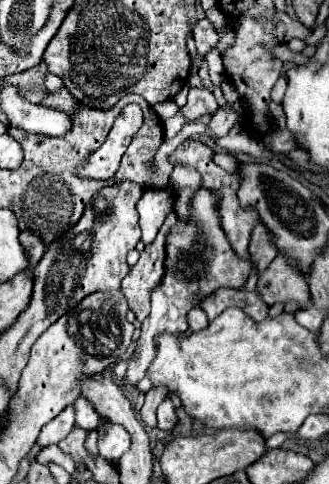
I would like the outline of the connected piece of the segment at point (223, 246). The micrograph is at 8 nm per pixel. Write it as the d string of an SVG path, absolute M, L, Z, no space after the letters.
M200 189L194 197L192 207L192 219L190 223L178 221L176 229L168 235L168 273L160 285L152 293L152 311L142 321L142 335L136 341L136 349L132 357L128 359L128 371L122 381L124 391L132 391L136 383L146 375L152 359L156 357L156 337L162 333L184 333L188 329L186 325L186 313L194 307L188 297L192 293L200 293L204 299L206 295L214 293L220 287L232 287L242 289L246 285L246 279L250 275L250 261L242 261L232 251L216 213L218 195L206 189Z

